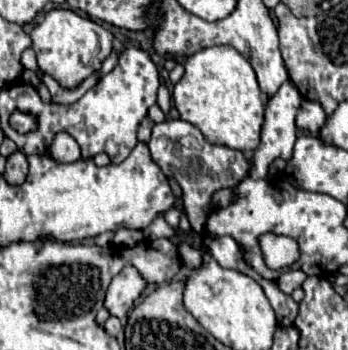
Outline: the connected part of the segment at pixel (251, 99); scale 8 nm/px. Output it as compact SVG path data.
M211 46L195 52L185 62L185 74L175 84L173 102L181 118L201 130L211 144L251 152L259 146L265 100L251 64L231 46Z

